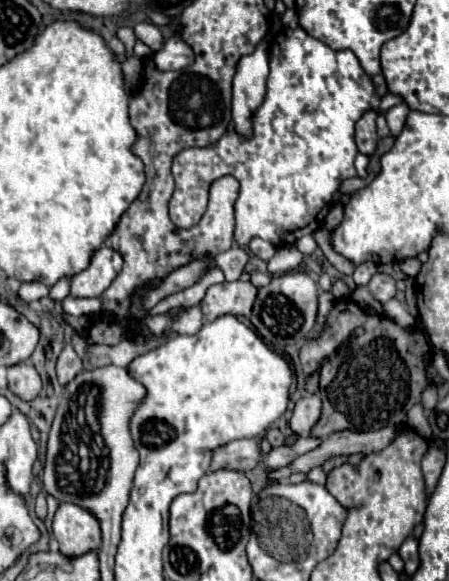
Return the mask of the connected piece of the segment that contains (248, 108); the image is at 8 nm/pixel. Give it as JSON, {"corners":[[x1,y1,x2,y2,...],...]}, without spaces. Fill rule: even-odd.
{"corners":[[263,39,252,54,242,56,234,74,232,120,236,132,248,136,252,132,252,112,264,102,269,75,269,42]]}

